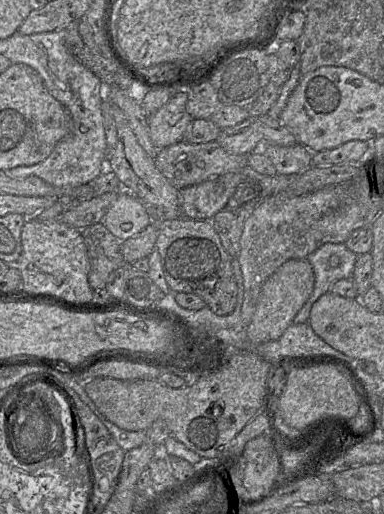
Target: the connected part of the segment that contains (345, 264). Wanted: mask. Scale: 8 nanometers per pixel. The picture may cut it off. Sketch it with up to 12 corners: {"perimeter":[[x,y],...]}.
{"perimeter":[[325,243],[306,257],[314,288],[292,324],[308,322],[312,305],[357,256],[345,243]]}

